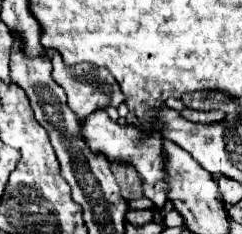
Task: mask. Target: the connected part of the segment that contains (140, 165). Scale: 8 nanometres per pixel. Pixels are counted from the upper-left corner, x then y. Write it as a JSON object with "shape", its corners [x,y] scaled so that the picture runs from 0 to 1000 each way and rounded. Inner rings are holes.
{"shape":[[[434,474],[376,483],[368,500],[351,500],[335,517],[335,543],[343,543],[351,603],[384,645],[417,645],[450,679],[475,679],[475,688],[541,697],[591,765],[599,842],[616,842],[640,868],[649,893],[665,893],[682,876],[690,791],[674,774],[682,748],[674,748],[674,671],[665,671],[665,577],[657,577],[657,560],[632,560],[624,577],[591,577],[591,560],[550,543],[550,534],[492,534],[492,526],[459,517]],[[574,594],[591,594],[591,611],[574,611]]]}

